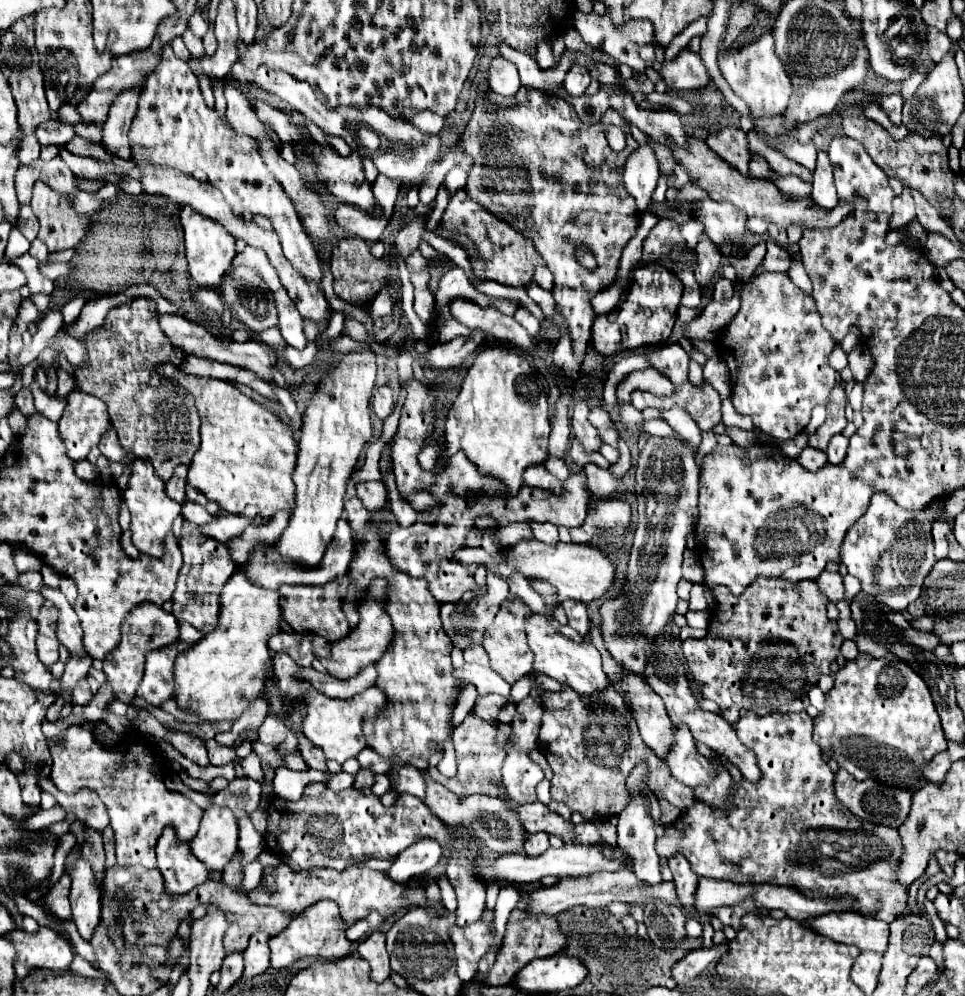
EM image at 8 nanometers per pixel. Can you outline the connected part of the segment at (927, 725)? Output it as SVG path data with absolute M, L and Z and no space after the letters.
M890 652L884 654L882 658L874 658L870 654L858 654L854 660L846 660L844 668L840 668L840 672L836 672L834 680L836 680L834 688L826 694L826 710L820 712L814 718L814 742L822 748L822 752L828 754L832 760L836 760L840 764L840 768L844 768L846 772L850 772L856 780L874 778L880 784L888 784L888 786L896 786L896 788L906 788L906 790L918 790L918 788L922 788L922 784L924 784L922 772L920 772L922 766L926 766L938 752L942 752L946 748L946 738L944 738L944 732L942 732L942 726L940 726L940 718L936 714L934 700L930 696L930 690L928 690L926 682L904 660L900 660L898 656L894 656Z

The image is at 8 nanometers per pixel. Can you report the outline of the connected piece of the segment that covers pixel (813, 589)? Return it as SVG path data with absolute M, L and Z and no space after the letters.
M758 578L738 598L722 586L716 586L714 594L718 602L706 638L682 642L702 696L720 704L728 724L738 720L742 708L762 714L776 712L780 704L784 704L784 712L806 710L808 690L816 684L818 674L830 674L830 664L844 642L838 624L826 616L826 594L814 580L790 588L790 584L774 578Z

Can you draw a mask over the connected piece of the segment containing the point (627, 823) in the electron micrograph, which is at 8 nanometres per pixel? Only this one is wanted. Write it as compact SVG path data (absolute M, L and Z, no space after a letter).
M640 764L638 768L634 768L634 772L630 774L628 778L628 788L630 788L630 804L624 808L624 812L618 816L618 846L622 850L626 850L630 854L630 858L634 860L634 866L632 866L632 872L636 874L638 880L654 886L654 884L660 884L662 882L662 874L660 874L660 858L658 854L654 852L654 842L656 842L656 832L654 832L654 820L648 812L648 808L644 806L644 798L640 790L640 786L644 784L644 776L646 776L648 768L646 764Z

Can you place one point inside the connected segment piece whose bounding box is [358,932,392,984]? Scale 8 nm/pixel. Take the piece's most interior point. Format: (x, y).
(373, 950)

